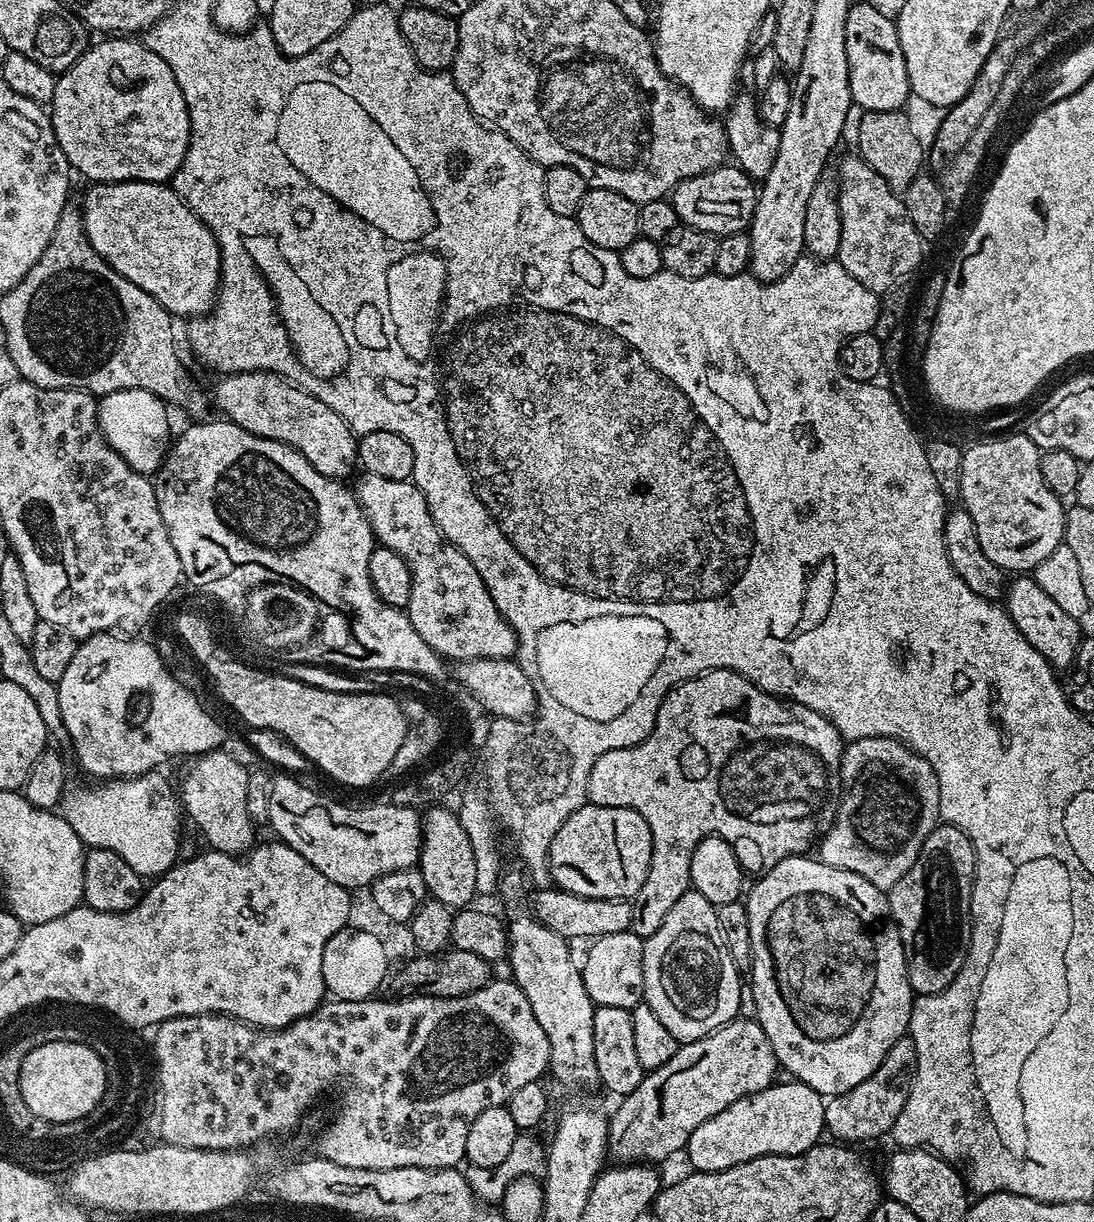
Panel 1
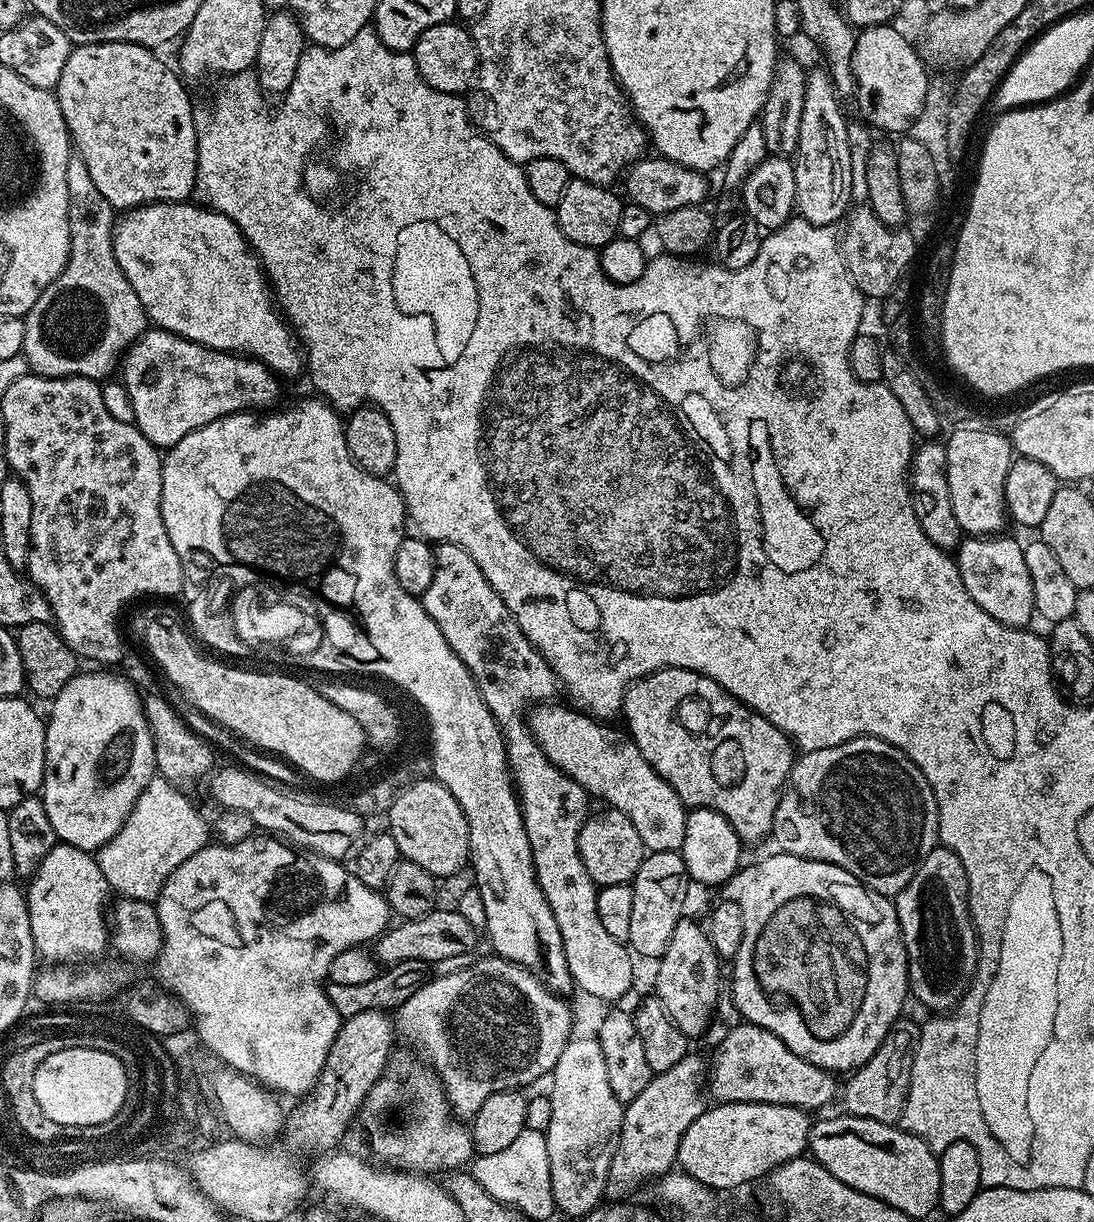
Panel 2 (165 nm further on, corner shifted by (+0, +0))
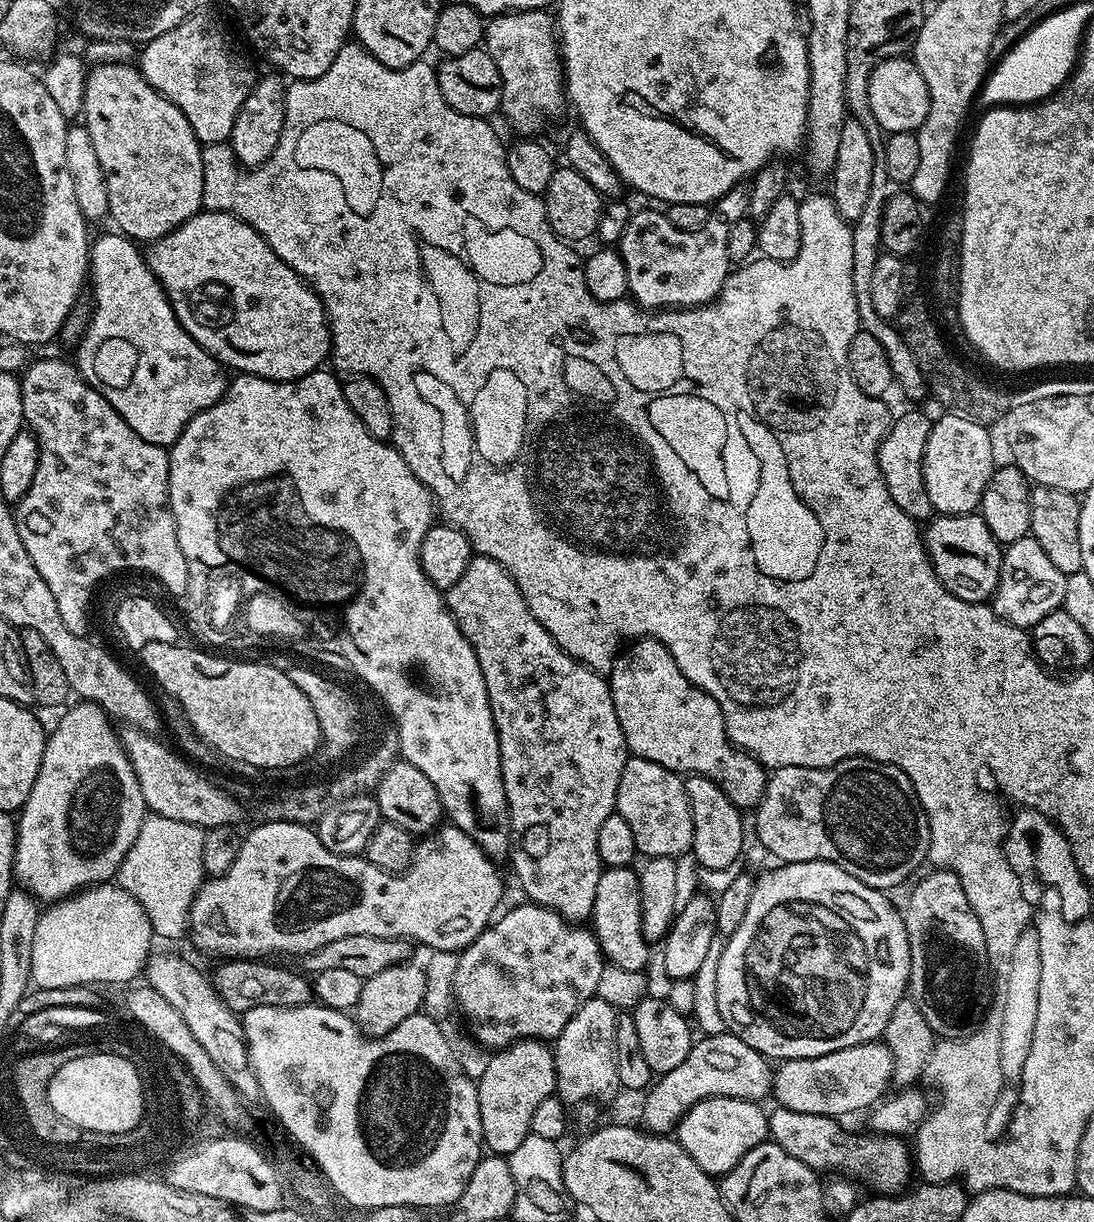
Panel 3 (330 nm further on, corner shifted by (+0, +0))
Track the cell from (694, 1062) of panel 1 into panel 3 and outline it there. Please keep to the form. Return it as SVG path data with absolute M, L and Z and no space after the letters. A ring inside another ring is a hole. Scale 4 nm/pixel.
M871 1040L858 1046L846 1046L842 1050L834 1050L830 1054L822 1054L818 1058L802 1058L801 1060L783 1061L775 1069L772 1077L771 1095L776 1096L775 1103L781 1108L798 1110L802 1114L818 1114L833 1118L845 1118L851 1112L863 1113L872 1108L886 1096L892 1084L892 1055L883 1044Z

